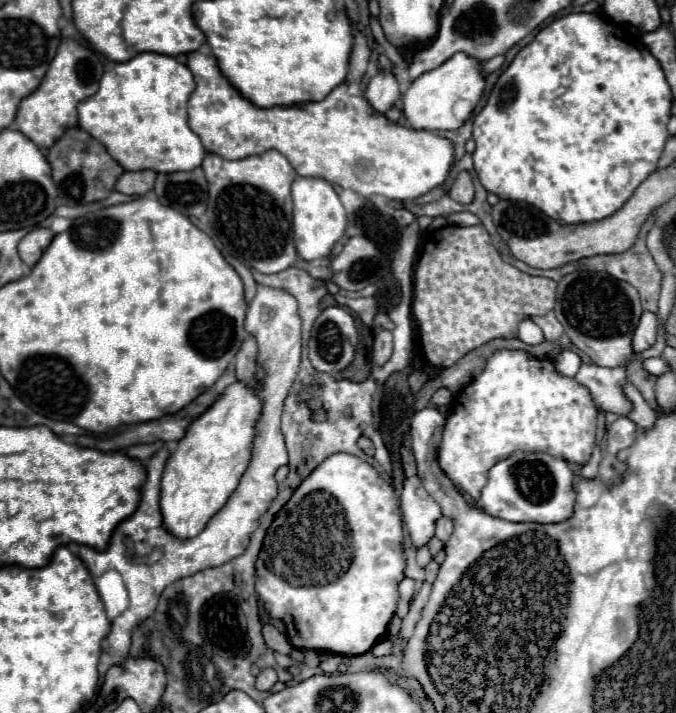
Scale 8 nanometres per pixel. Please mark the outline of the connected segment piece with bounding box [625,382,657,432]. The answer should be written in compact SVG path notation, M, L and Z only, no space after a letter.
M625 382L625 394L633 402L633 410L629 414L629 420L633 420L637 424L637 430L645 432L645 430L653 428L657 422L657 412L643 400L639 390L631 382Z

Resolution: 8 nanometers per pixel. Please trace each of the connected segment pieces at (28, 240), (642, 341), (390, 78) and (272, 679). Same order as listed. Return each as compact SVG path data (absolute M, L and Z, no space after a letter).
M35 228L31 230L21 242L19 242L19 256L25 264L35 266L37 260L41 258L43 250L49 246L49 242L53 240L55 232L51 228Z
M643 312L641 322L633 336L633 350L643 352L651 348L655 344L655 336L657 336L657 316L653 312Z
M379 70L377 76L369 82L365 98L373 106L375 112L385 114L397 100L399 100L399 82L393 72L389 70Z
M263 668L257 676L257 688L259 690L269 690L277 682L277 672L273 668Z

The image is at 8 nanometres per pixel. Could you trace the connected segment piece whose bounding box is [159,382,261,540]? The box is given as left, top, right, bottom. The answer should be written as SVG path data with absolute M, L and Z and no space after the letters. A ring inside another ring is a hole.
M233 382L223 390L223 396L215 402L215 408L209 408L199 420L191 424L185 438L179 440L177 450L171 454L171 458L165 464L163 480L161 480L161 516L163 516L163 528L173 534L175 538L193 538L197 536L205 524L223 508L227 502L227 496L237 488L239 476L243 476L243 468L247 468L247 456L251 456L251 436L255 436L255 424L261 416L261 400L259 392L247 388L241 382Z

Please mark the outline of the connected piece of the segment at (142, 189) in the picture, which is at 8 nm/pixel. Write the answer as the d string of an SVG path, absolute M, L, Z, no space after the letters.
M139 170L139 172L123 172L119 180L115 182L115 190L129 194L129 196L143 196L149 190L153 190L155 184L155 172L153 170Z

